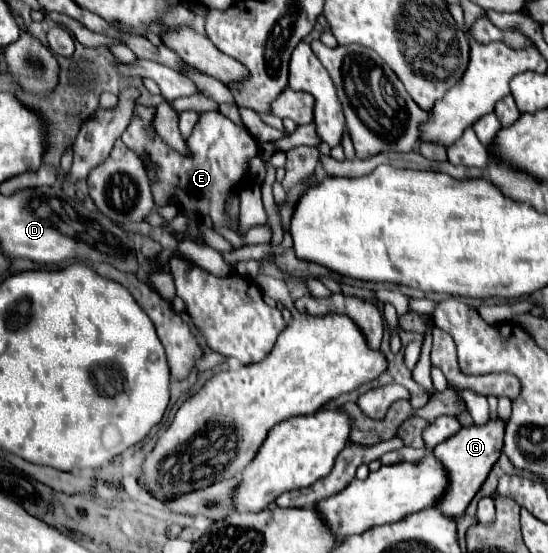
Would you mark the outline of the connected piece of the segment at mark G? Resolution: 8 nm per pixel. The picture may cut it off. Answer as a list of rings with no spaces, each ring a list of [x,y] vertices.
[[[500,419],[490,421],[482,427],[480,425],[464,427],[454,437],[448,437],[446,441],[438,443],[432,451],[432,455],[438,457],[438,461],[442,461],[442,467],[446,469],[446,473],[450,477],[450,485],[446,485],[446,493],[442,493],[442,501],[438,501],[438,505],[434,505],[434,507],[442,509],[442,513],[446,513],[446,517],[464,515],[464,509],[468,507],[468,503],[472,501],[472,497],[476,495],[476,491],[488,477],[488,471],[500,457],[502,445],[504,445],[504,423]]]

